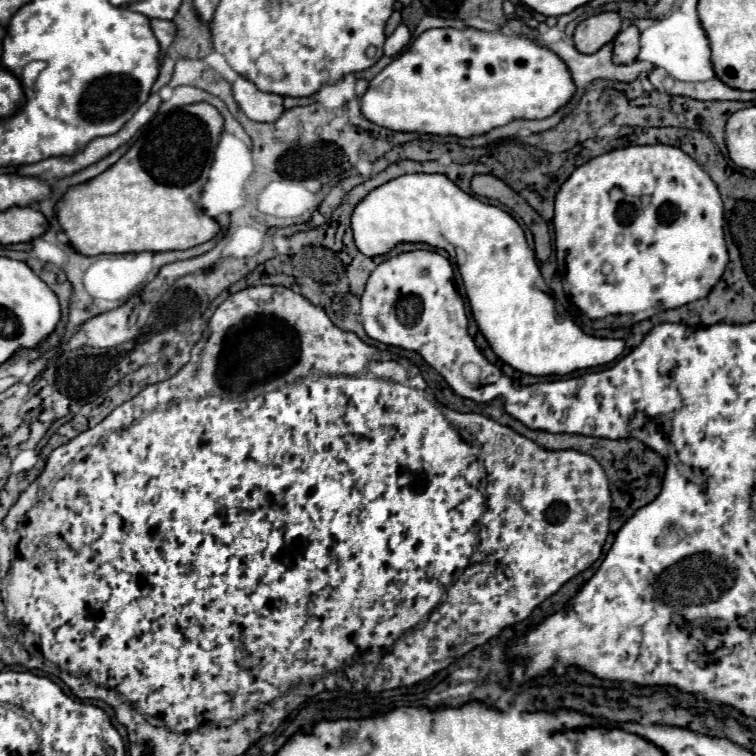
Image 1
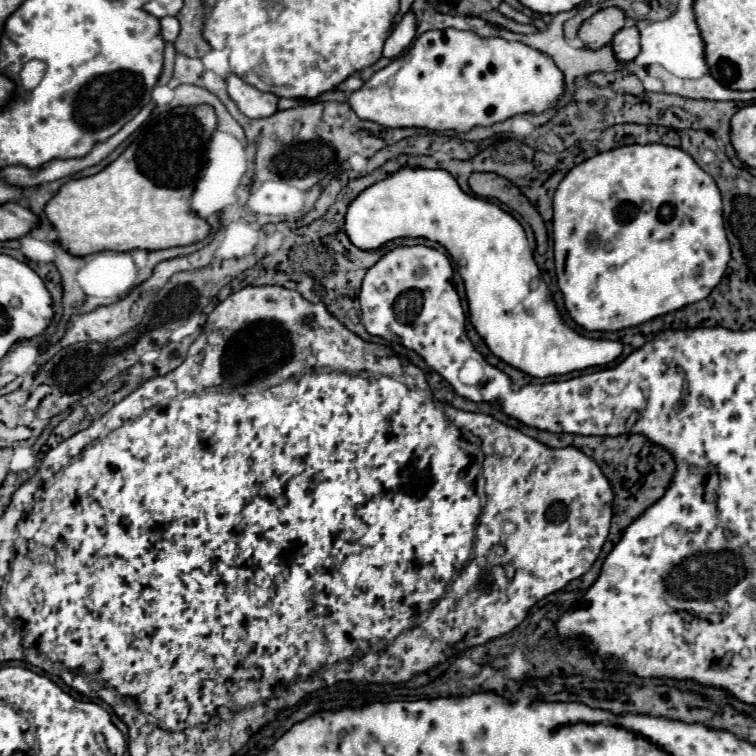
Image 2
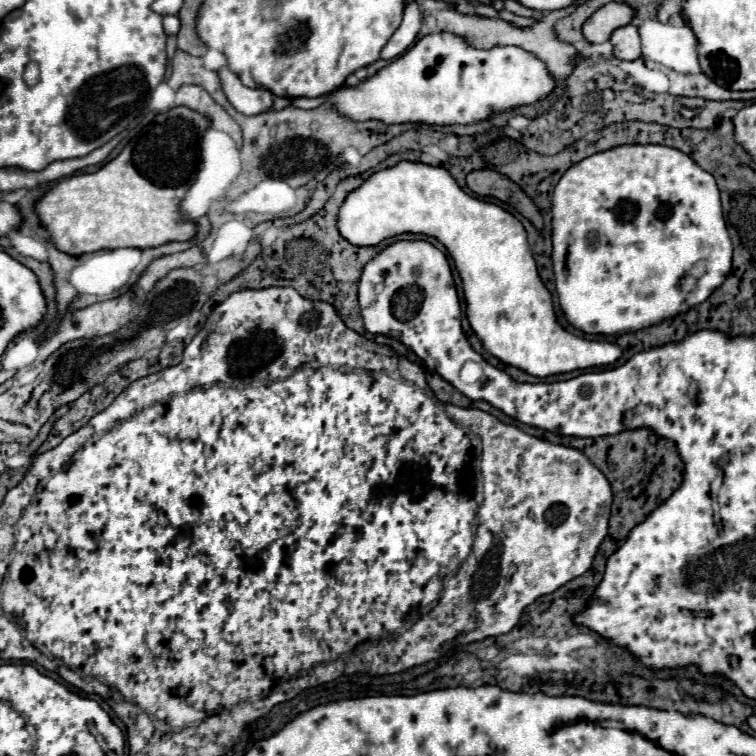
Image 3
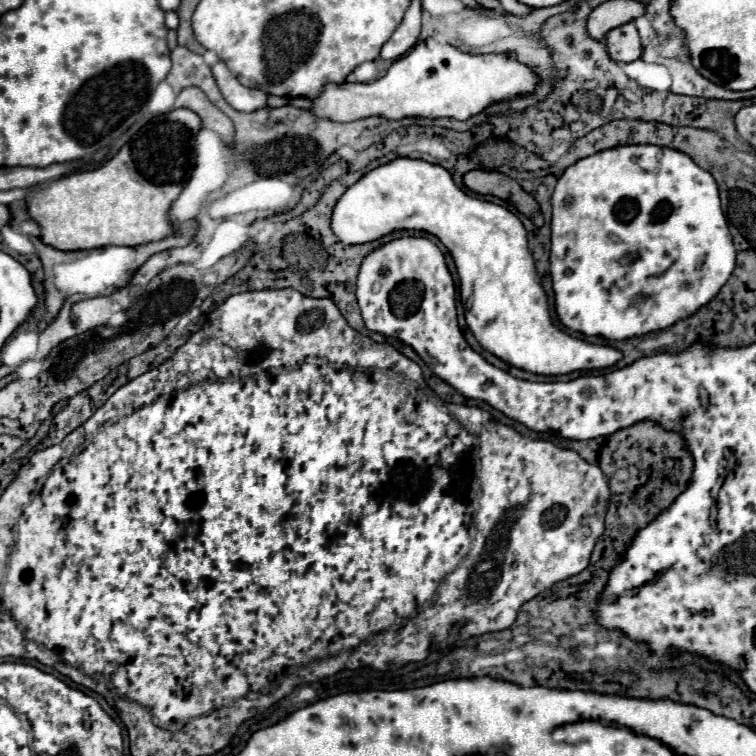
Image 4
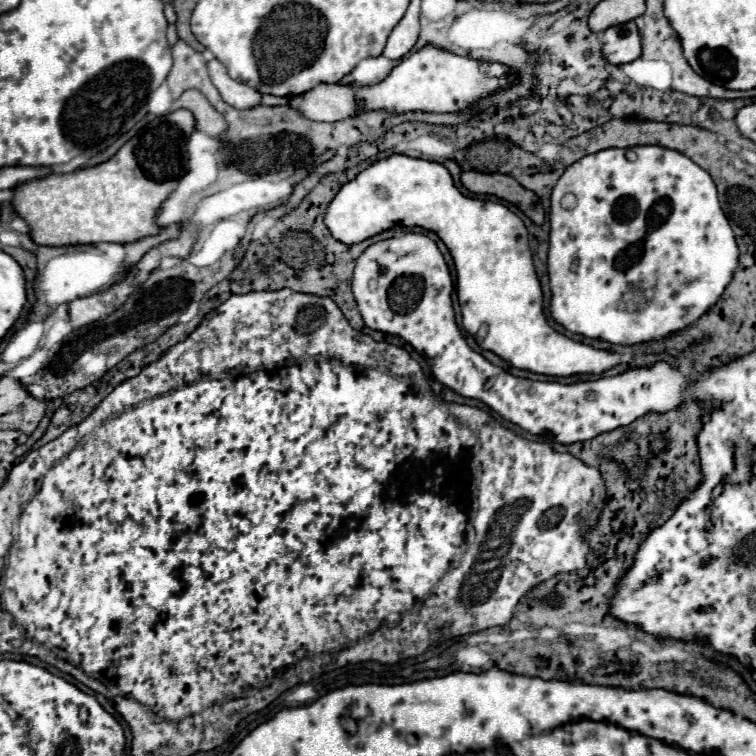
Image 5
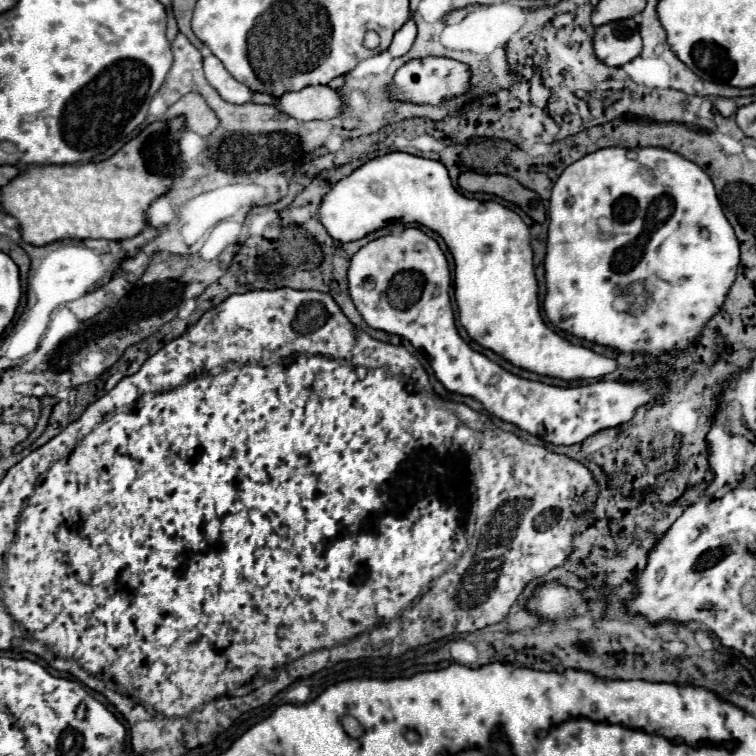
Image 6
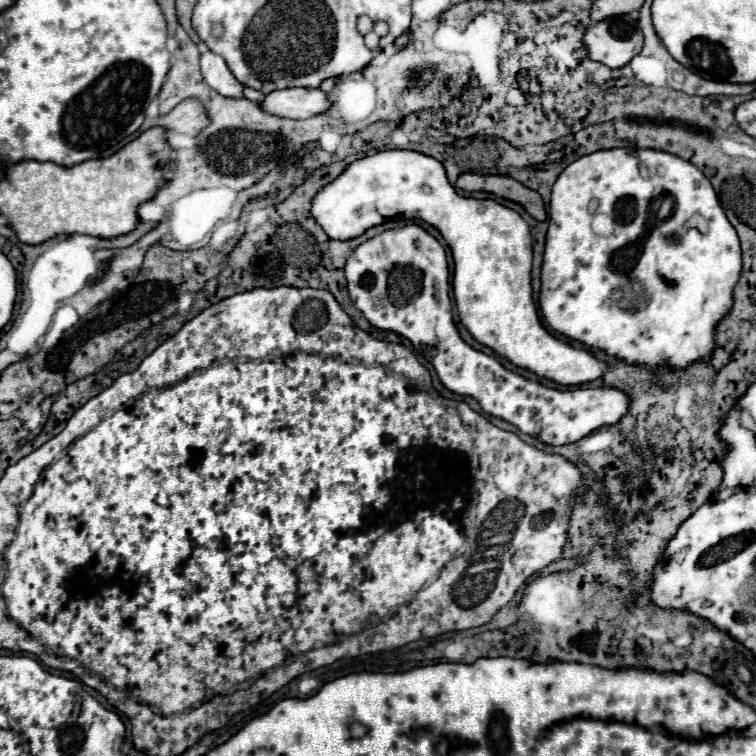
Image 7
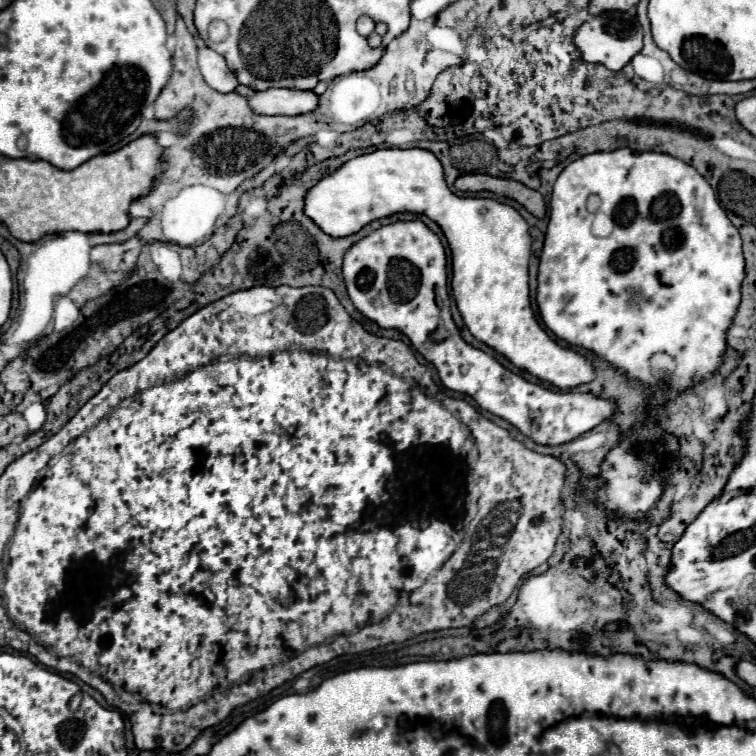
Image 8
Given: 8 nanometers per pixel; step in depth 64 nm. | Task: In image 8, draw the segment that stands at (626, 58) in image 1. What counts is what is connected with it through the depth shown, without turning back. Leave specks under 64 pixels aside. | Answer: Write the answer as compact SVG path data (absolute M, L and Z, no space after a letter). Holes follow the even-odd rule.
M608 10L598 16L590 16L584 24L580 24L580 28L576 28L572 42L576 44L586 62L602 64L614 72L622 70L642 50L642 32L636 10Z

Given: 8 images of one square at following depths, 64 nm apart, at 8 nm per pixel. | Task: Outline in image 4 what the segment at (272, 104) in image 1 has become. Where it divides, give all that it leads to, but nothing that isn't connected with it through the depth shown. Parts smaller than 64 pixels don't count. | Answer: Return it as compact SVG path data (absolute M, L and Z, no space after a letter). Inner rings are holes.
M216 62L216 64L212 66L212 74L214 74L214 80L216 80L216 84L218 84L224 100L226 100L234 110L254 112L254 110L266 106L268 94L262 92L262 90L256 90L256 88L246 88L246 86L242 86L242 84L230 74L230 70L226 68L224 62Z

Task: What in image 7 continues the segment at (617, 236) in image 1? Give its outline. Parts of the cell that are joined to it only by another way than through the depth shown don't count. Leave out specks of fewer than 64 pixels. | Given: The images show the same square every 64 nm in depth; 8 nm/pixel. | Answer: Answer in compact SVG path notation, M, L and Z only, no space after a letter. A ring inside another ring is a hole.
M610 148L610 150L598 150L598 152L594 152L594 154L582 156L582 158L578 158L576 162L572 162L570 166L566 166L566 168L562 170L562 174L558 176L556 184L552 186L552 200L550 200L550 216L548 216L548 220L550 220L550 226L548 226L548 236L546 236L544 260L542 260L542 276L540 276L540 278L542 278L542 286L540 286L538 304L540 304L540 310L542 310L542 316L544 316L546 324L548 324L554 332L558 332L558 334L562 334L562 336L566 336L566 338L570 338L570 340L576 340L576 342L580 342L580 344L586 344L586 346L590 346L590 348L604 350L606 354L616 356L616 358L620 358L622 362L626 362L626 364L630 364L630 366L640 364L640 366L644 366L646 370L654 368L656 360L664 360L664 358L672 360L672 366L674 366L676 370L684 370L684 368L688 368L690 364L696 364L696 362L710 362L710 358L712 358L712 354L714 354L714 350L716 350L716 346L718 346L718 344L716 344L716 326L720 324L720 320L722 320L724 316L728 316L728 312L730 312L730 308L732 308L732 304L734 304L734 286L736 286L736 282L740 280L740 272L742 272L742 252L740 252L738 234L736 234L736 230L732 228L732 224L728 222L720 200L716 192L714 192L714 188L710 186L710 180L708 180L694 164L690 164L690 162L686 162L686 160L674 156L674 154L660 152L660 150L630 150L630 152L626 152L626 148ZM597 206L596 212L602 212L602 214L594 218L594 212L590 210L590 207ZM592 218L594 218L593 221ZM590 222L592 222L592 228L590 228ZM696 226L706 226L706 234L700 232Z

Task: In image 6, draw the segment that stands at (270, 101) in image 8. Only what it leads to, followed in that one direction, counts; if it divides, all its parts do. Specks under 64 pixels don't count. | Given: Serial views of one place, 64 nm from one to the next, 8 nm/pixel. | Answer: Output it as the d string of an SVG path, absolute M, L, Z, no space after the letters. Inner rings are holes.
M308 86L300 92L284 92L276 108L296 120L328 120L340 114L342 98L328 86Z

